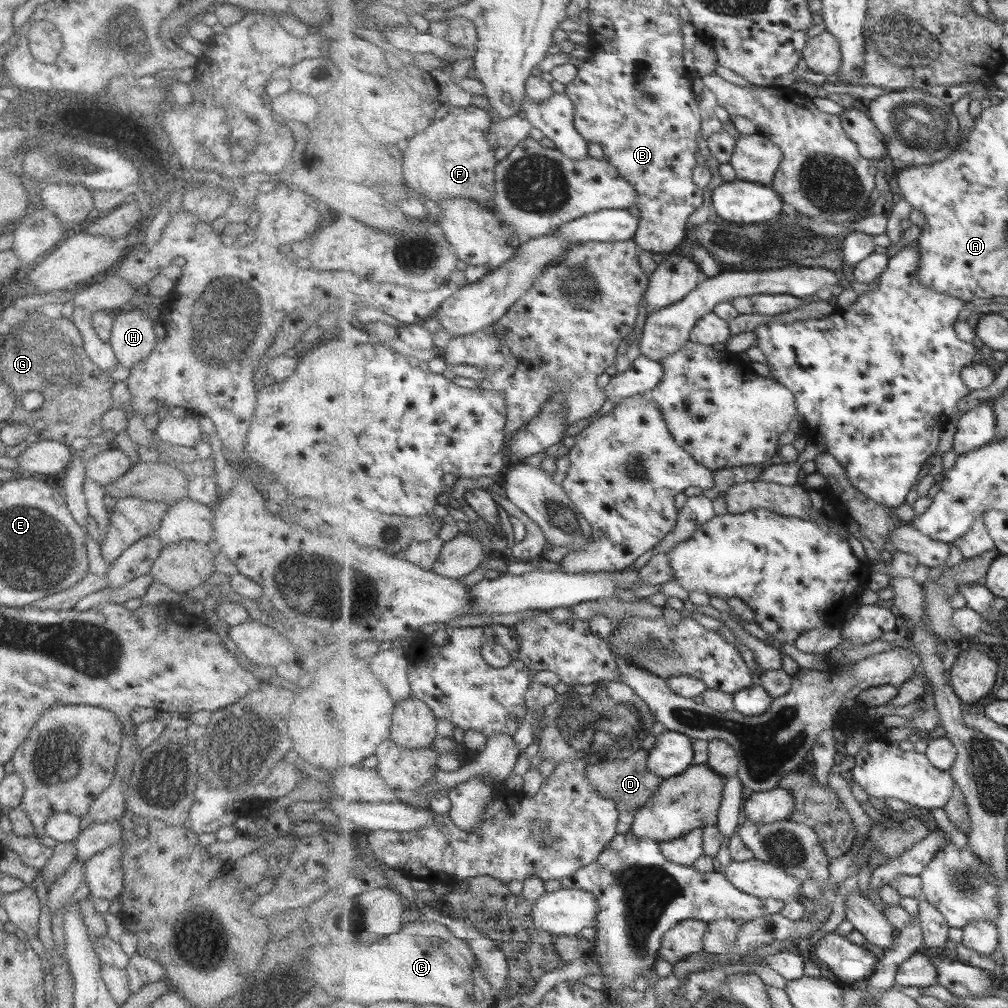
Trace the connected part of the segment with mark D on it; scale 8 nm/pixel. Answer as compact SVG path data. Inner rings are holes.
M642 749L630 759L624 759L617 762L601 761L598 763L589 763L586 766L588 781L596 787L605 798L614 800L622 812L636 814L640 809L646 807L650 800L658 793L660 786L670 778L658 776L653 770L650 770L651 750Z

